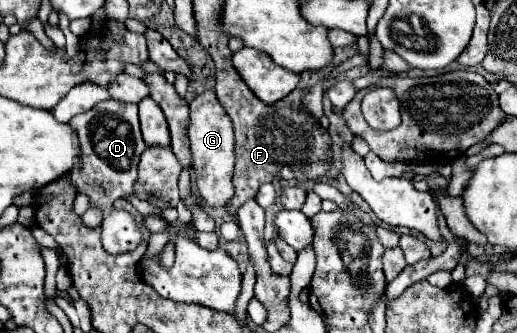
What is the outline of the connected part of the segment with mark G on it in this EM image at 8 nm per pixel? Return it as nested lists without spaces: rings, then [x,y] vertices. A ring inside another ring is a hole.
[[[213,89],[203,91],[191,103],[191,125],[189,125],[189,139],[191,139],[191,153],[193,153],[193,171],[197,181],[199,197],[209,207],[225,207],[227,199],[233,195],[233,163],[235,163],[235,139],[231,119],[221,107]]]

